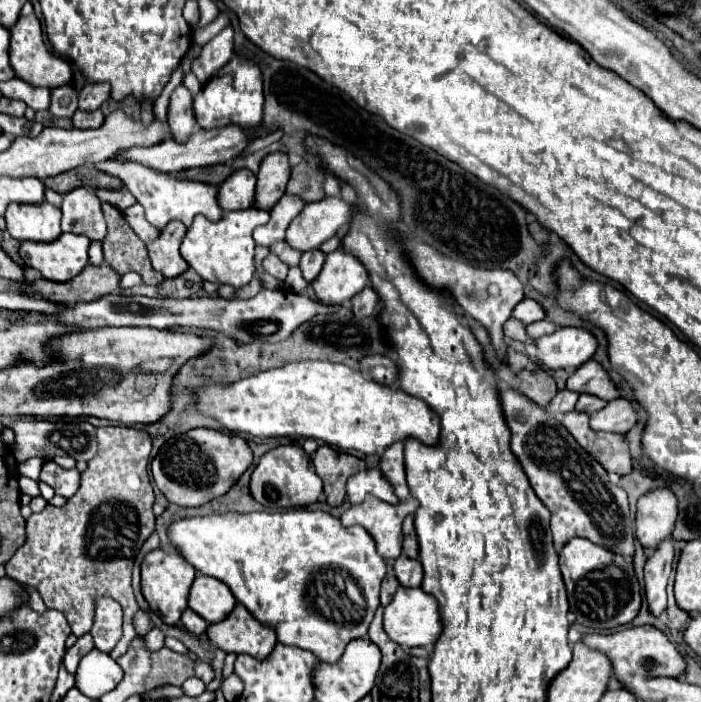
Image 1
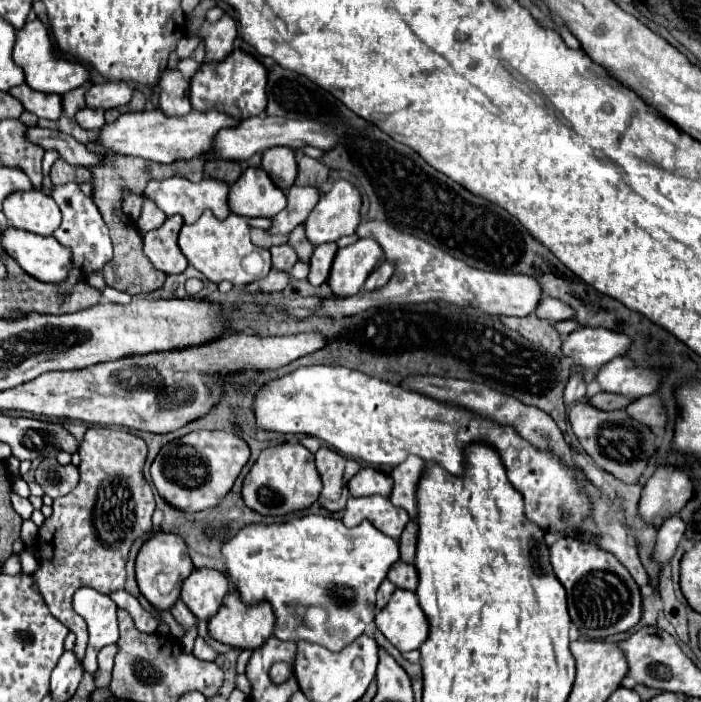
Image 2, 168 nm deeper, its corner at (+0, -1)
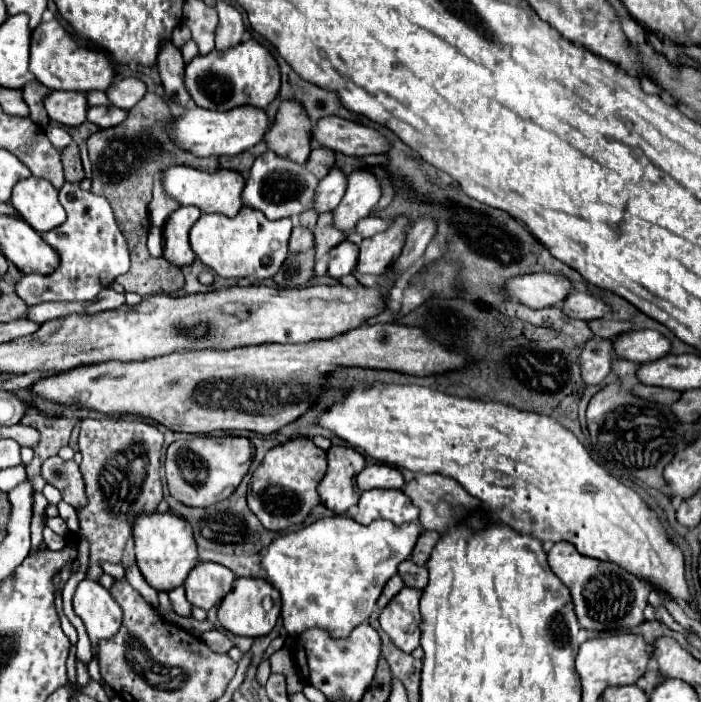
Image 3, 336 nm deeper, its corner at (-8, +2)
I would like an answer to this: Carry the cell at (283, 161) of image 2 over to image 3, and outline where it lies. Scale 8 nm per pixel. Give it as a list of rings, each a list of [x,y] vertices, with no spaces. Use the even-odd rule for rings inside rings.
[[[283,100],[273,126],[265,134],[265,144],[277,156],[305,164],[311,152],[311,120],[295,100]]]

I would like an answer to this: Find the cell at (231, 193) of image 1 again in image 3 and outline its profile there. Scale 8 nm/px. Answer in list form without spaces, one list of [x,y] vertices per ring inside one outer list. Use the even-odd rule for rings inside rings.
[[[267,150],[251,166],[247,184],[243,188],[243,204],[261,210],[269,220],[299,216],[301,212],[313,206],[315,188],[317,178],[311,172],[307,172],[305,166],[299,166],[287,158],[279,158],[275,152]]]

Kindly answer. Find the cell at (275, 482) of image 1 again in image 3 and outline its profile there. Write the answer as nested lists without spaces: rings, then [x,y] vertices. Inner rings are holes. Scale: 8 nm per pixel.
[[[293,438],[285,444],[271,448],[251,478],[247,504],[251,512],[263,522],[267,530],[279,532],[299,526],[309,512],[319,504],[317,484],[325,476],[327,454],[317,448],[309,438]]]

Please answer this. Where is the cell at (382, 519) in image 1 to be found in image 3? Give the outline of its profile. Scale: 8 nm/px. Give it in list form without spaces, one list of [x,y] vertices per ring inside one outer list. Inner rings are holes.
[[[367,490],[357,504],[355,520],[359,524],[371,524],[371,520],[387,518],[403,524],[419,518],[419,508],[405,496],[403,490]]]

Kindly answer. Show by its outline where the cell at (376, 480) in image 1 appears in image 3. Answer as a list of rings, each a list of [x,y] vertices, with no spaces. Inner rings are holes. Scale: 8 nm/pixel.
[[[373,464],[365,466],[361,474],[357,476],[357,486],[361,490],[373,490],[373,488],[403,488],[405,480],[399,468],[387,466],[387,464]]]

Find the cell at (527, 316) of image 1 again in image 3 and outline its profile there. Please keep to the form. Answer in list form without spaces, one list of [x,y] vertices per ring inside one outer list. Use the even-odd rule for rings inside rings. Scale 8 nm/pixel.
[[[571,292],[563,304],[563,312],[571,318],[581,318],[581,320],[595,320],[611,312],[611,306],[605,302],[593,298],[591,294],[585,292]]]

